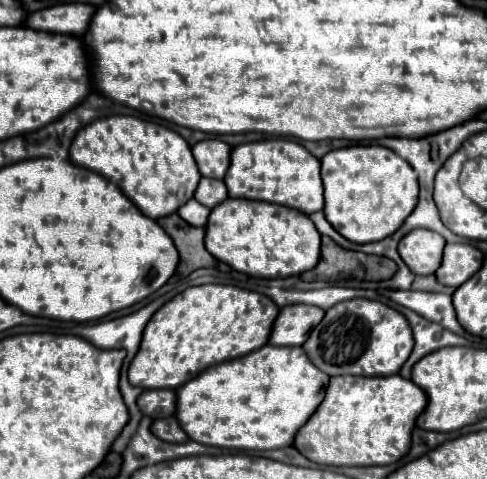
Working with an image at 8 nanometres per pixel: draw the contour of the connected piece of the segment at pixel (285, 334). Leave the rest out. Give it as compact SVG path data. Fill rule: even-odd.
M295 304L279 310L279 316L273 324L269 344L273 346L301 346L307 340L307 334L323 320L325 312L317 306Z

